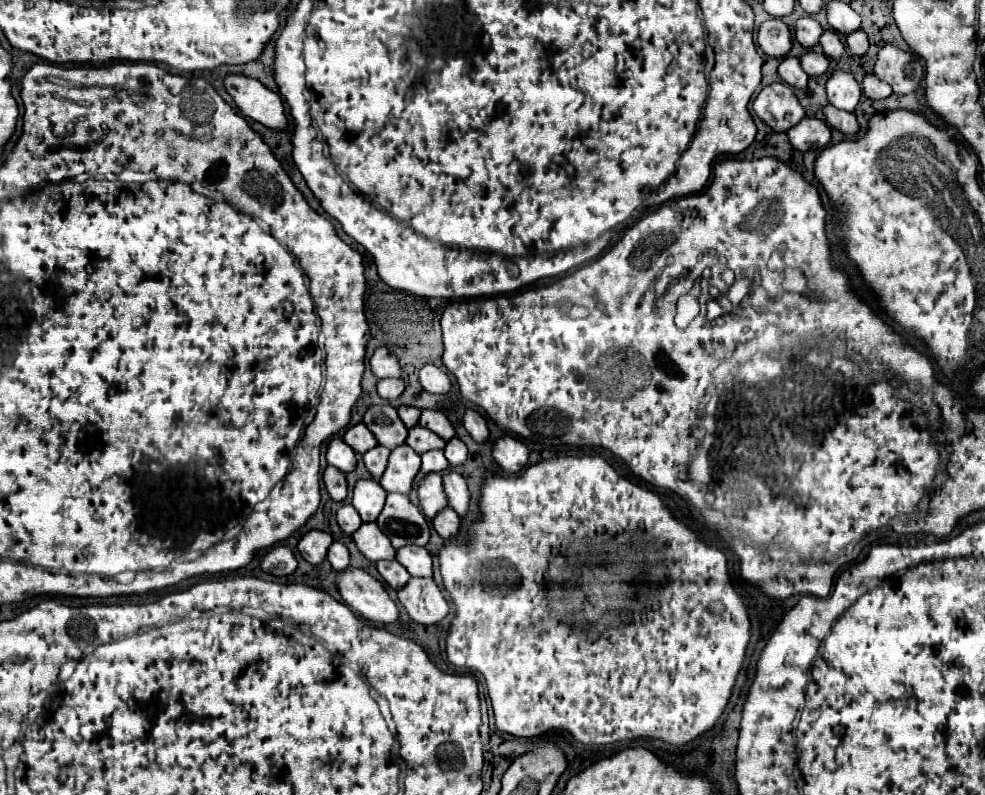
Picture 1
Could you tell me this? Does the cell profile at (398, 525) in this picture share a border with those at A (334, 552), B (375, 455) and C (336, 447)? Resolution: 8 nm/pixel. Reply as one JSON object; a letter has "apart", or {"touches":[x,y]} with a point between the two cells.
{"A":"apart","B":"apart","C":"apart"}

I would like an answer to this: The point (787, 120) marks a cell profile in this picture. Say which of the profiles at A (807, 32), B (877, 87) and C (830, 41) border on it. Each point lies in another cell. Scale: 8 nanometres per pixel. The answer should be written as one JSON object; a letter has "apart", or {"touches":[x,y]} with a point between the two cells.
{"A":"apart","B":"apart","C":"apart"}

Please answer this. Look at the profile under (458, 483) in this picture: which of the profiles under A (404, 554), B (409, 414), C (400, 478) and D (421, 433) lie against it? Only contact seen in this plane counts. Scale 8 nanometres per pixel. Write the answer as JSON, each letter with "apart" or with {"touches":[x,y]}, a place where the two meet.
{"A":"apart","B":"apart","C":"apart","D":"apart"}

